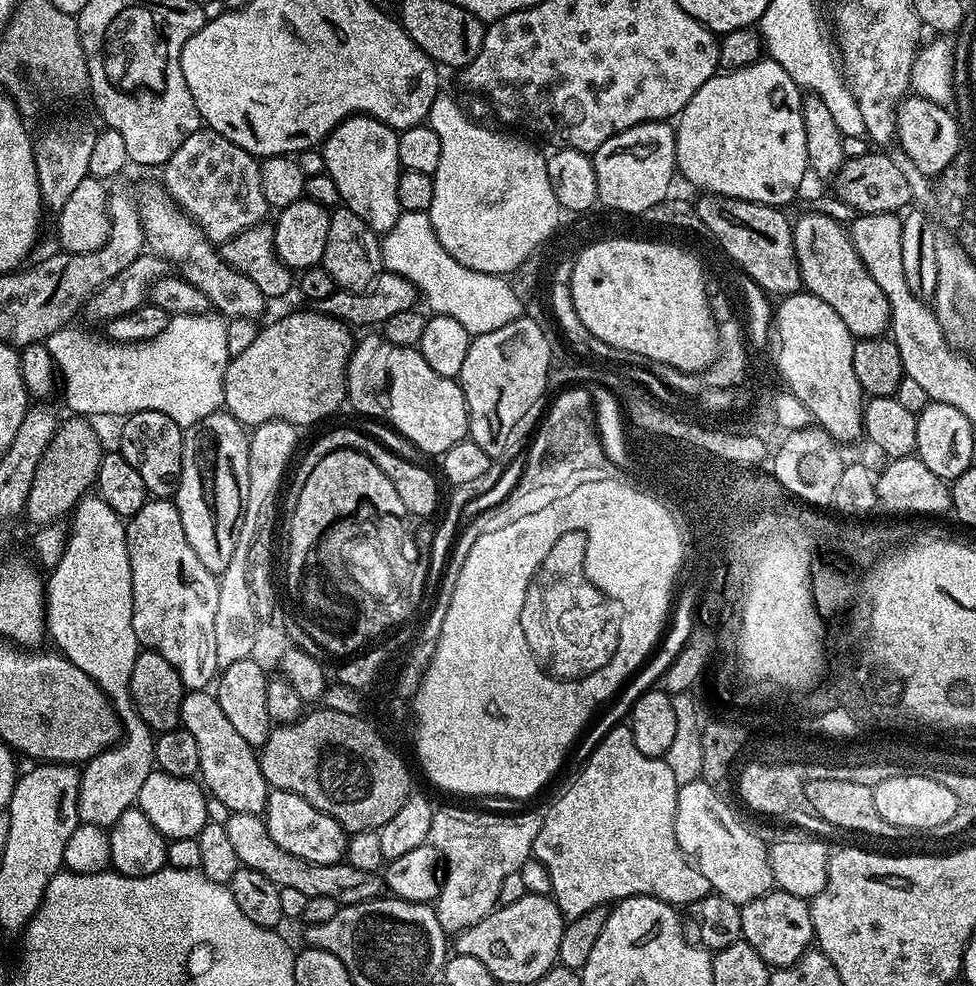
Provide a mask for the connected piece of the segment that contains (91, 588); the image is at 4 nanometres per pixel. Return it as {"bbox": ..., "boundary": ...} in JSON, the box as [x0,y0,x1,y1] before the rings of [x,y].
{"bbox":[44,494,156,830],"boundary":[[[89,494],[76,505],[74,511],[71,513],[70,521],[71,531],[68,533],[68,541],[66,542],[66,550],[64,557],[57,562],[56,567],[51,569],[50,575],[46,580],[46,599],[44,602],[44,623],[46,625],[47,635],[50,640],[57,644],[59,655],[65,656],[70,662],[74,662],[74,666],[78,666],[84,671],[91,680],[101,690],[105,696],[112,702],[113,708],[116,709],[120,722],[122,725],[122,739],[113,744],[112,747],[99,752],[92,760],[87,761],[83,765],[80,774],[80,789],[78,790],[78,814],[80,815],[81,824],[93,824],[99,828],[108,830],[111,829],[114,822],[118,822],[118,818],[122,818],[122,814],[126,814],[126,810],[135,805],[138,798],[138,790],[142,790],[142,785],[145,784],[146,778],[150,778],[150,774],[156,768],[156,759],[154,758],[154,733],[145,720],[140,719],[140,715],[136,713],[136,709],[132,702],[132,691],[128,689],[130,686],[130,674],[134,674],[134,662],[136,655],[142,650],[142,645],[138,642],[138,638],[134,634],[134,626],[132,625],[132,611],[134,610],[134,598],[132,597],[132,579],[130,578],[130,554],[128,553],[128,530],[126,527],[125,517],[119,516],[114,510],[110,510],[110,506],[106,506],[106,502],[98,494]]]}

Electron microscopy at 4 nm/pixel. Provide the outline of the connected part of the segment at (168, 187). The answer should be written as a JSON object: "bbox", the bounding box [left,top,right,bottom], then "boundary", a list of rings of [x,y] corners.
{"bbox":[162,130,270,245],"boundary":[[[211,130],[190,134],[190,138],[186,138],[186,142],[182,142],[182,146],[178,146],[178,150],[174,150],[174,154],[164,163],[162,172],[162,187],[168,197],[188,219],[200,227],[202,234],[211,240],[213,245],[224,244],[230,238],[234,238],[234,234],[255,224],[265,223],[269,219],[270,205],[266,202],[266,194],[262,194],[260,160],[246,150],[234,146],[234,142],[222,138],[222,134]]]}

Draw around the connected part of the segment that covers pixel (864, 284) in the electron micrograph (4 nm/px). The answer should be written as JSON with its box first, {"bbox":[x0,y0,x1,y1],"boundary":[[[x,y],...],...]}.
{"bbox":[792,211,892,338],"boundary":[[[805,211],[804,217],[798,219],[792,225],[792,237],[794,238],[794,254],[798,258],[800,267],[801,285],[810,293],[811,296],[822,298],[846,322],[846,326],[853,334],[853,337],[863,338],[866,336],[883,336],[889,331],[892,322],[892,307],[878,282],[870,270],[860,261],[860,256],[854,250],[854,242],[849,229],[843,223],[834,218],[827,217],[826,214]]]}

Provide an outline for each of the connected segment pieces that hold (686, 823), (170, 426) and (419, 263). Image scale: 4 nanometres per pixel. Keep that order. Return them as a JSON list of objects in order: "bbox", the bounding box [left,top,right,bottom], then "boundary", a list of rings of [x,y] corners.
[{"bbox":[676,778,773,906],"boundary":[[[702,778],[679,785],[676,793],[676,837],[685,854],[696,852],[694,863],[706,882],[710,882],[712,892],[743,906],[773,891],[769,845],[764,844],[758,833],[736,821],[728,802]]]},{"bbox":[118,412,184,498],"boundary":[[[136,412],[123,421],[120,428],[118,451],[138,475],[146,482],[146,490],[156,498],[175,497],[176,487],[182,474],[182,446],[184,428],[177,425],[166,414]]]},{"bbox":[380,212,522,337],"boundary":[[[401,212],[398,222],[389,232],[383,233],[380,241],[380,262],[387,271],[406,278],[416,288],[419,299],[428,303],[427,311],[437,316],[454,318],[459,325],[464,326],[471,337],[490,334],[490,330],[498,330],[506,326],[506,322],[519,320],[522,315],[522,305],[518,294],[514,294],[511,283],[503,276],[482,274],[478,270],[470,270],[458,262],[442,246],[434,226],[430,226],[427,212]]]}]

